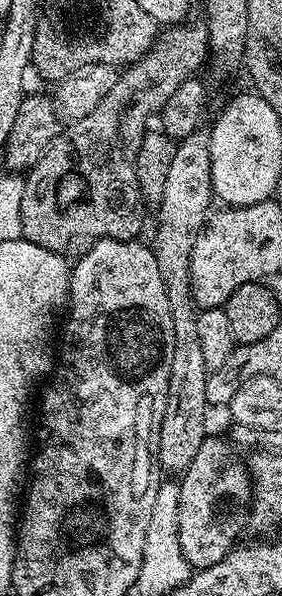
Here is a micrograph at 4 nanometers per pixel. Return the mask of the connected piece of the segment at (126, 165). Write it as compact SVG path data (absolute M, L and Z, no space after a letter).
M204 24L170 25L162 28L148 53L128 66L118 76L115 87L99 99L95 111L83 119L66 124L58 132L49 149L28 170L22 199L22 231L26 241L35 243L52 253L80 255L86 253L96 241L107 238L132 241L141 229L141 188L137 185L135 163L143 135L150 128L149 116L160 114L162 107L179 91L184 81L190 80L206 64L209 56L208 31Z

